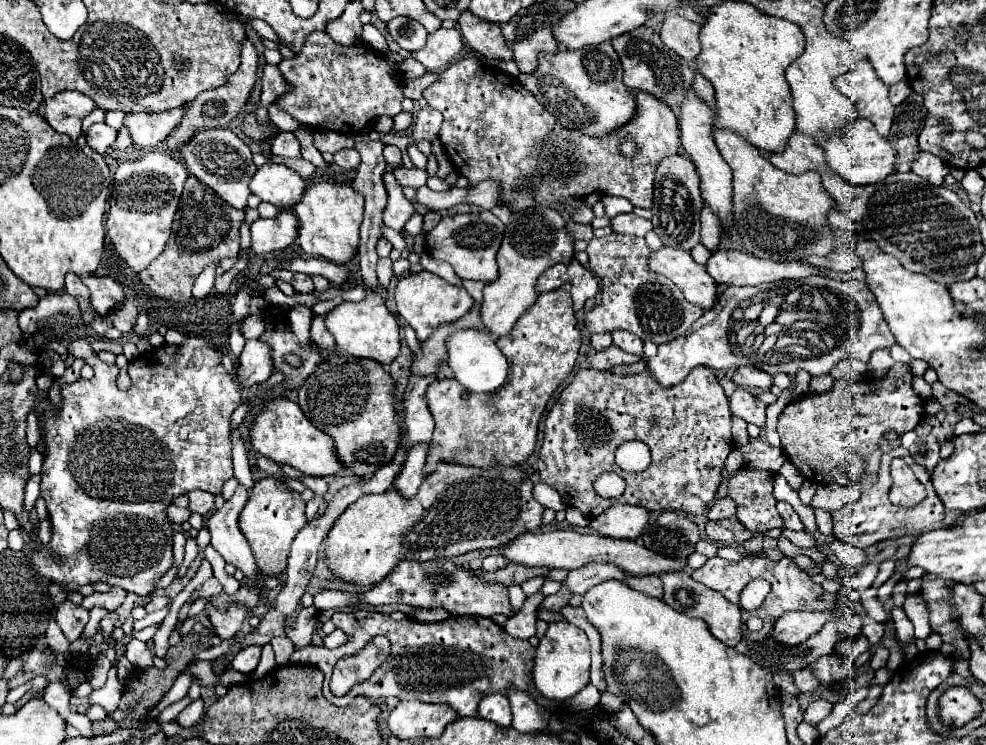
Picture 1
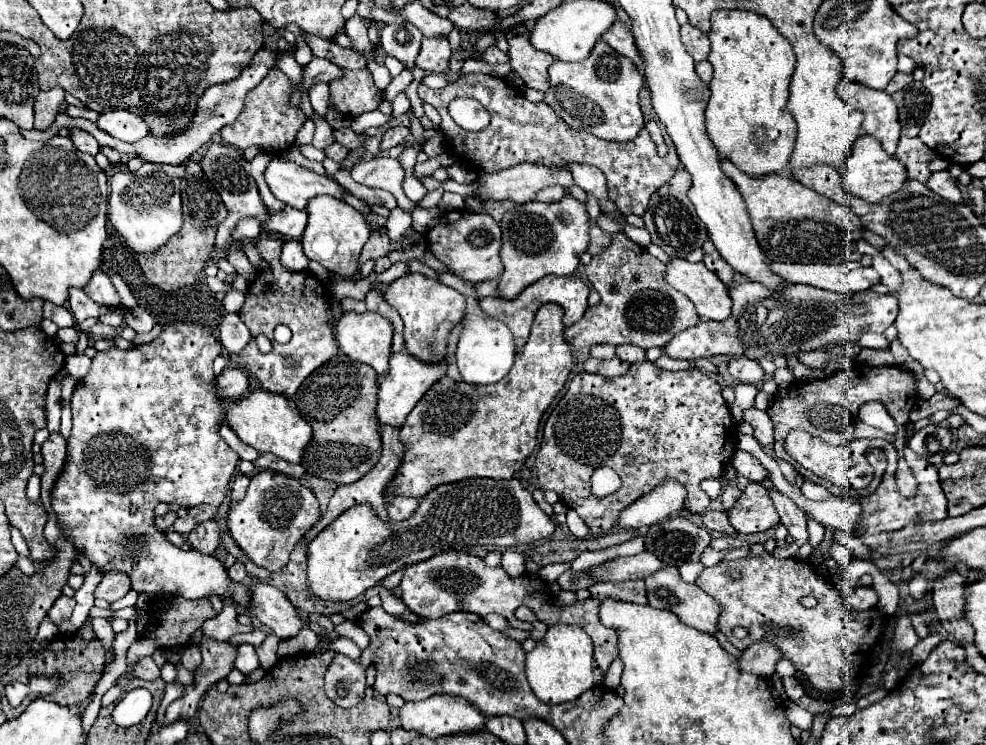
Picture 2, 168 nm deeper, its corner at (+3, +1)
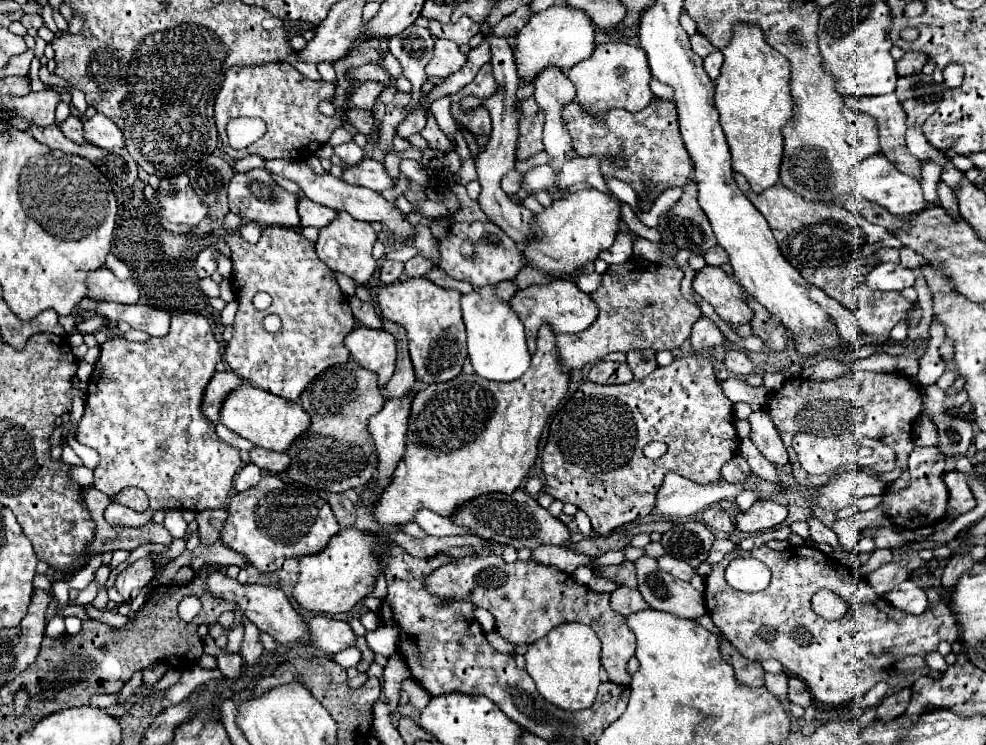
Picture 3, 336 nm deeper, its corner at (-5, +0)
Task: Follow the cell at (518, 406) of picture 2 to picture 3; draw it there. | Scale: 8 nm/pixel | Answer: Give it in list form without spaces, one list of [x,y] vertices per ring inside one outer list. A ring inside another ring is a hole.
[[[543,326],[537,338],[537,352],[531,358],[531,368],[519,380],[503,384],[483,380],[475,374],[459,374],[449,382],[431,384],[415,392],[411,400],[405,454],[395,470],[393,482],[383,490],[379,502],[375,504],[373,518],[379,522],[379,526],[397,528],[407,522],[413,522],[415,512],[419,512],[421,508],[429,508],[439,516],[449,518],[463,504],[467,504],[467,500],[473,500],[475,496],[491,492],[515,492],[537,458],[537,444],[541,432],[547,424],[549,414],[565,396],[567,384],[569,374],[561,370],[555,354],[555,334],[551,334],[549,326]]]

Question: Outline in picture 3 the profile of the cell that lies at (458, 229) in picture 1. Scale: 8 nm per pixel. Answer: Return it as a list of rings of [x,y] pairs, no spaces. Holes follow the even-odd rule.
[[[455,222],[449,226],[449,236],[441,240],[441,268],[455,280],[465,280],[473,286],[497,284],[501,280],[513,280],[521,268],[525,268],[523,250],[497,226],[491,222]],[[463,240],[473,240],[477,246],[477,258],[467,260],[461,256]]]

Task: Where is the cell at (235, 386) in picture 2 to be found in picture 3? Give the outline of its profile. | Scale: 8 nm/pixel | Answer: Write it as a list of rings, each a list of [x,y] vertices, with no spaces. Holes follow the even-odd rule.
[[[231,370],[213,374],[213,378],[209,380],[209,384],[203,392],[203,414],[207,420],[211,420],[213,424],[219,422],[219,406],[221,406],[223,398],[227,396],[227,392],[235,390],[237,386],[241,386],[241,378],[237,374],[233,374]]]

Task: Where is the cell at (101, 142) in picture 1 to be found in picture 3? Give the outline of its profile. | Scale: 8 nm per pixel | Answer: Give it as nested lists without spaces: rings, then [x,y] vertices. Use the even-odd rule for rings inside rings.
[[[69,116],[65,122],[57,124],[57,128],[59,128],[69,140],[73,140],[75,144],[85,144],[85,138],[83,138],[83,124],[81,124],[79,118]]]

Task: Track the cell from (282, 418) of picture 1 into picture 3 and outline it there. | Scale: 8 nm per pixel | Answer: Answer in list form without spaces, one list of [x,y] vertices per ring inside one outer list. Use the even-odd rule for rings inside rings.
[[[241,384],[239,388],[235,388],[225,396],[221,404],[221,424],[237,432],[239,436],[251,440],[255,446],[275,450],[275,452],[285,452],[289,444],[309,428],[311,420],[299,402],[289,402],[261,388]]]

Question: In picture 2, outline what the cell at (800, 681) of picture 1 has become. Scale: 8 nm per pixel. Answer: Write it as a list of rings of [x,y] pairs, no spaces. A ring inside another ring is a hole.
[[[787,677],[787,679],[783,679],[783,685],[785,685],[785,693],[787,693],[787,697],[789,697],[791,701],[797,701],[799,697],[805,695],[805,687],[803,687],[803,683],[801,683],[797,677]]]

